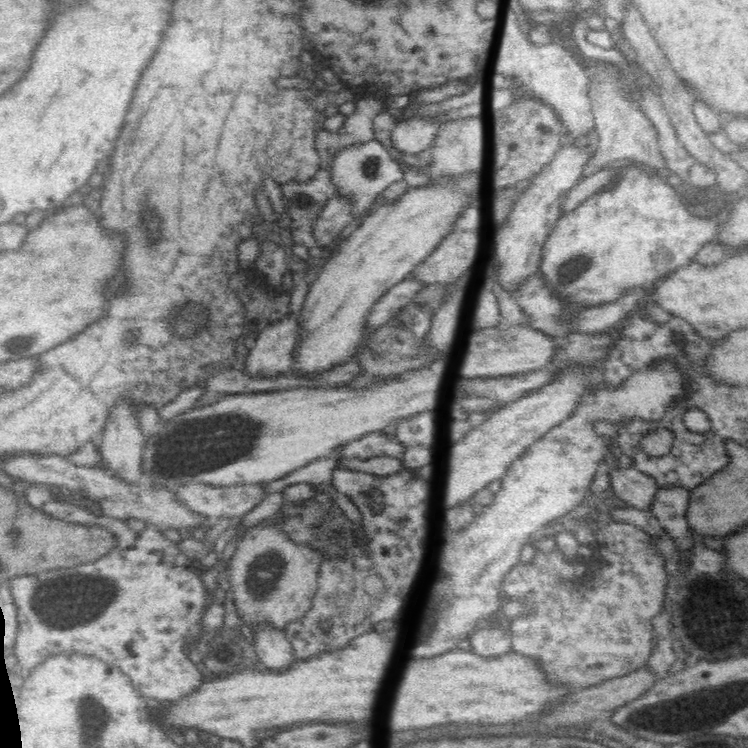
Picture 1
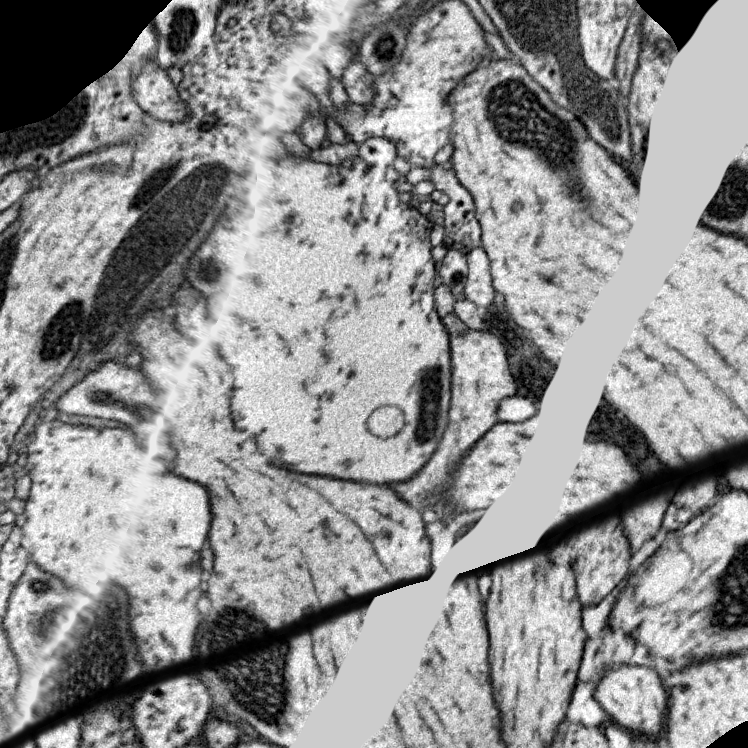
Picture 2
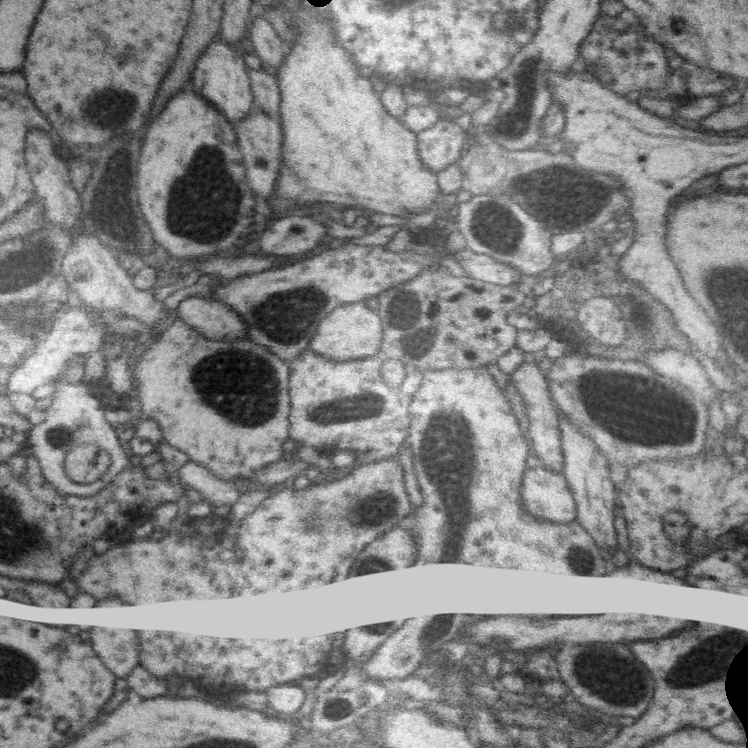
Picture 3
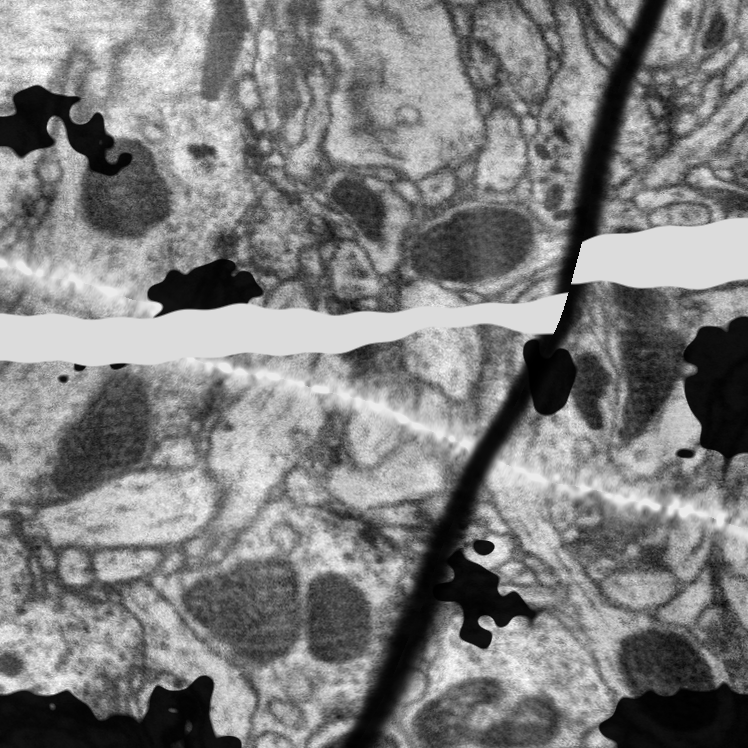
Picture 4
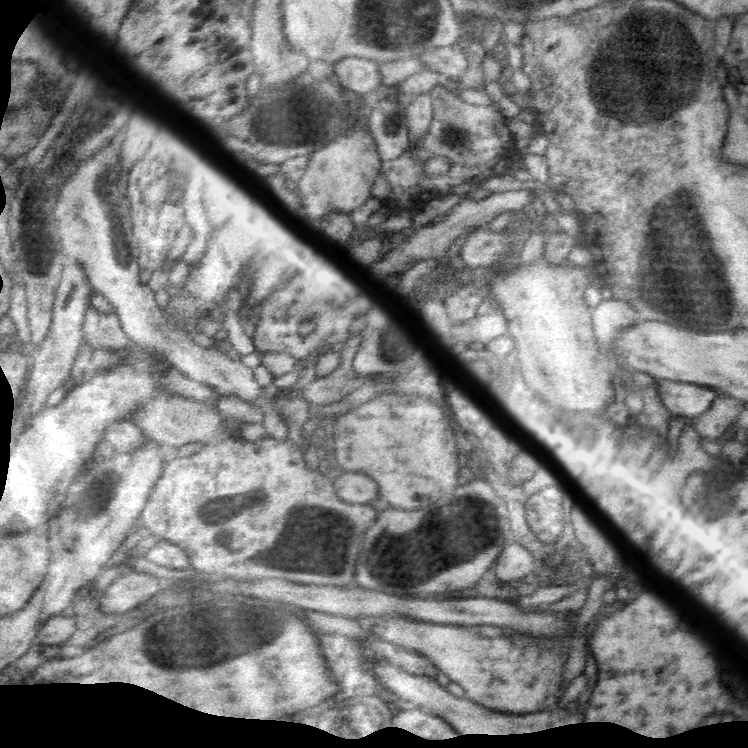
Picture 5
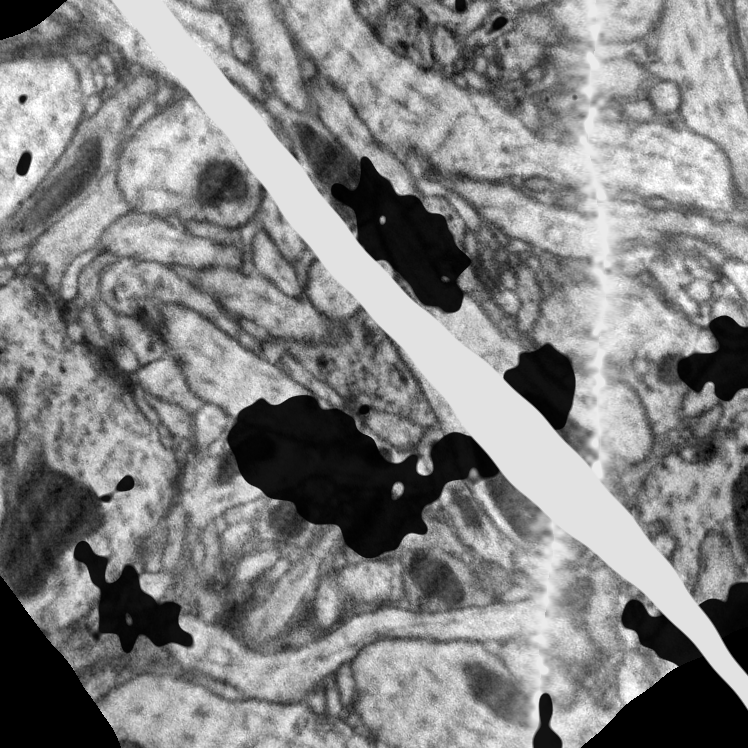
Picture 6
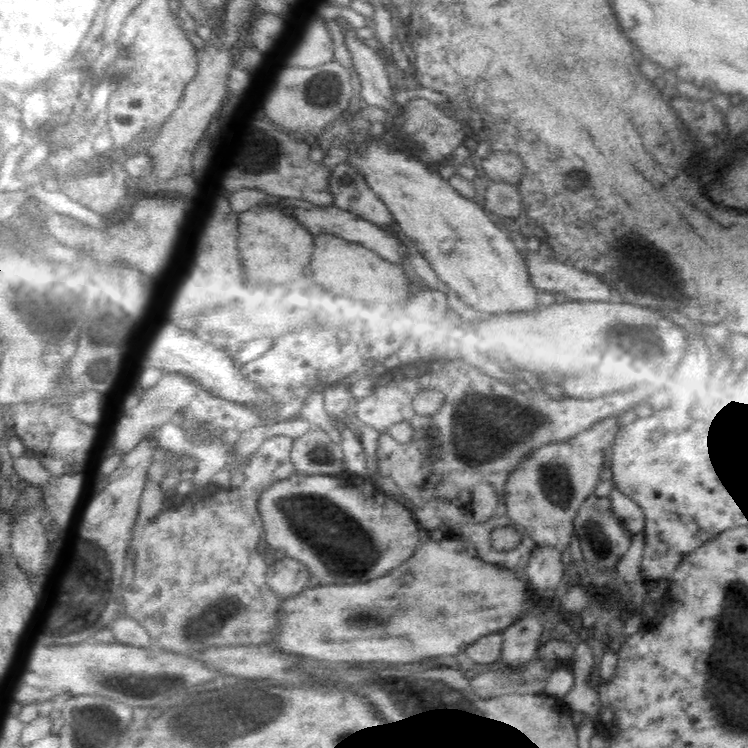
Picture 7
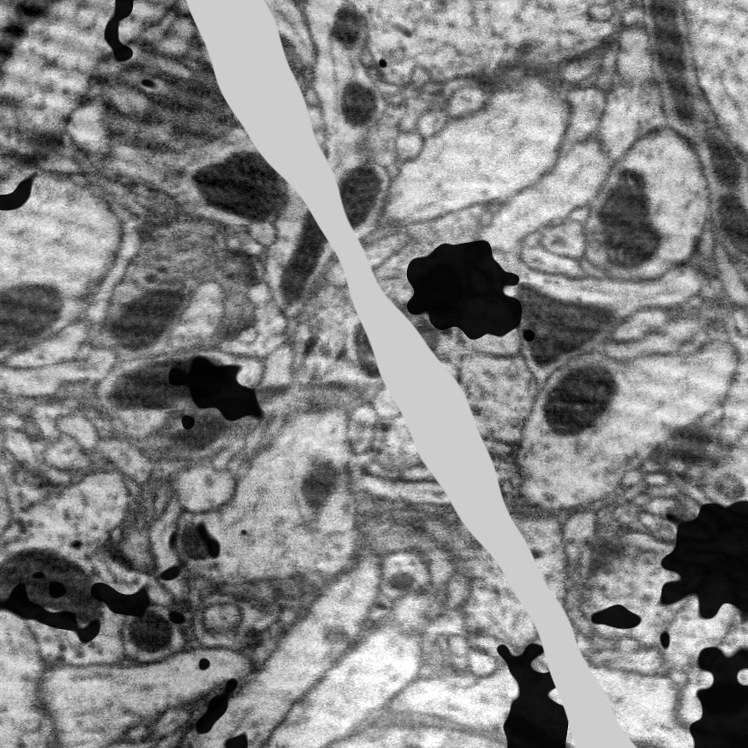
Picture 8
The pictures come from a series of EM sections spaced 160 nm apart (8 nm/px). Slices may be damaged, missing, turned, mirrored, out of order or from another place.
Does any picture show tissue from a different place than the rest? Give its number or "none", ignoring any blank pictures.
2

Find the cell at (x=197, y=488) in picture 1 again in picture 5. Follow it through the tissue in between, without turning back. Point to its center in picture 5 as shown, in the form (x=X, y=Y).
(x=686, y=399)

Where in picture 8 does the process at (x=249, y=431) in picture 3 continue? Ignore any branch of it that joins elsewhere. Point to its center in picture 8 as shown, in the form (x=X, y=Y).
(x=591, y=422)

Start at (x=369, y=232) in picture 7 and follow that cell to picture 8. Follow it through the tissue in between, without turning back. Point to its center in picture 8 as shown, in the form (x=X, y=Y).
(x=535, y=258)

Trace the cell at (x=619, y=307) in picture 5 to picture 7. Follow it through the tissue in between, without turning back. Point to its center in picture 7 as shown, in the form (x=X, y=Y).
(x=546, y=275)

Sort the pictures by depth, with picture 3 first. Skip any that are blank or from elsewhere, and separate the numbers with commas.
3, 8, 6, 1, 7, 4, 5

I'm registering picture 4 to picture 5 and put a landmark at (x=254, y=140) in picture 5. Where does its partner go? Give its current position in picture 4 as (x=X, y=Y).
(x=526, y=266)

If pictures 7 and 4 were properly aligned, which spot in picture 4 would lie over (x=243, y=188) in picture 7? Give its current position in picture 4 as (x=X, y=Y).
(x=456, y=285)

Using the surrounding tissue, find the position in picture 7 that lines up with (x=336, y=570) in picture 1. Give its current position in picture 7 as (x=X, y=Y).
(x=481, y=475)

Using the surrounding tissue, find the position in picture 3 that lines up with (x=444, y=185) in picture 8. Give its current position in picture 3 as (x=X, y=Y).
(x=407, y=198)

